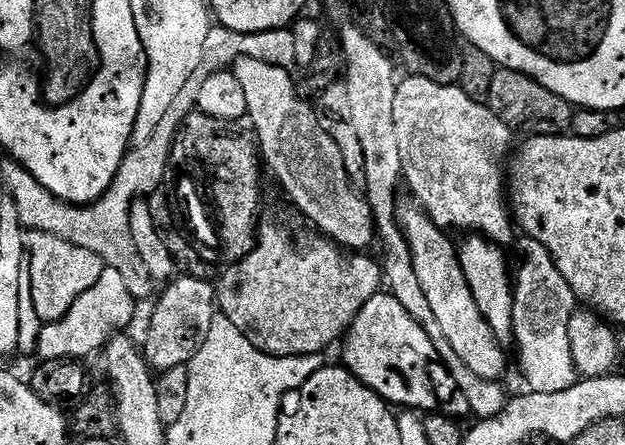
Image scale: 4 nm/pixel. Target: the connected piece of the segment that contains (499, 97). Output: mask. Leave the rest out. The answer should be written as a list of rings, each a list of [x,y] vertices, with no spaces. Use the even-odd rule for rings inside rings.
[[[507,67],[495,70],[492,77],[492,89],[488,89],[485,104],[493,115],[500,117],[500,121],[504,121],[504,125],[510,127],[511,132],[523,131],[523,136],[526,137],[567,134],[576,110],[573,103],[552,93],[552,89],[540,85],[535,79],[524,73],[513,71]]]

